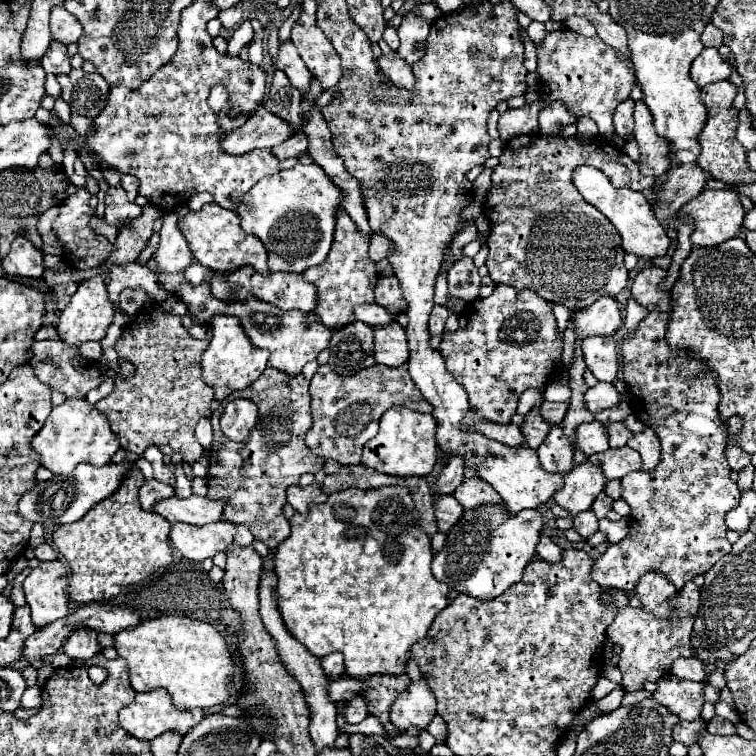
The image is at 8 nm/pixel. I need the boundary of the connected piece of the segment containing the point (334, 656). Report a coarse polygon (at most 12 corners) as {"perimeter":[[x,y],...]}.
{"perimeter":[[331,653],[321,665],[329,679],[345,675],[343,655]]}

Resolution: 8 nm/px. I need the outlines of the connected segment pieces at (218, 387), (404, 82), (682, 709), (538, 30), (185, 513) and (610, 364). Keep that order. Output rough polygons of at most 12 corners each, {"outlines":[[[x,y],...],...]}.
{"outlines":[[[209,321],[203,379],[223,401],[267,367],[241,321]],[[397,53],[381,55],[379,67],[399,89],[413,89],[415,75]],[[675,675],[657,681],[651,699],[679,719],[699,717],[703,683]],[[543,23],[527,27],[529,39],[537,45],[545,39]],[[191,495],[157,501],[169,523],[203,527],[221,521],[225,499]],[[587,337],[587,369],[599,381],[615,381],[619,343],[609,337]]]}

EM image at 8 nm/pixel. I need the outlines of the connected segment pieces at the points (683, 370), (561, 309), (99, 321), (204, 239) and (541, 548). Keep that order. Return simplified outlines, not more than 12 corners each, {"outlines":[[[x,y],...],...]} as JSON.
{"outlines":[[[653,311],[621,343],[661,461],[621,479],[599,585],[677,589],[731,551],[741,497],[717,375]],[[553,303],[559,331],[565,331],[569,311],[561,303]],[[105,277],[79,285],[59,317],[69,345],[101,341],[115,309]],[[217,203],[179,221],[201,265],[269,275],[265,245]],[[541,535],[537,555],[547,563],[559,563],[563,549]]]}

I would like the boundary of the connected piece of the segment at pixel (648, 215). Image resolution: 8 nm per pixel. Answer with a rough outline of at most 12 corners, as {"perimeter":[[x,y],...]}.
{"perimeter":[[595,167],[573,183],[619,231],[623,249],[653,261],[669,235],[639,191],[615,189]]}

